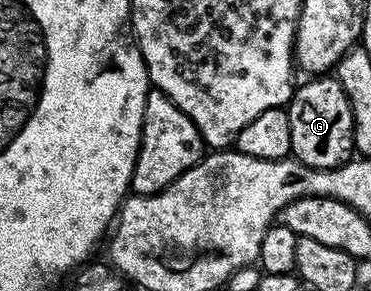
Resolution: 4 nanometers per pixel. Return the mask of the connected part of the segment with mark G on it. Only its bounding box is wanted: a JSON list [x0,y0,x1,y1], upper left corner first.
[286,76,354,170]

